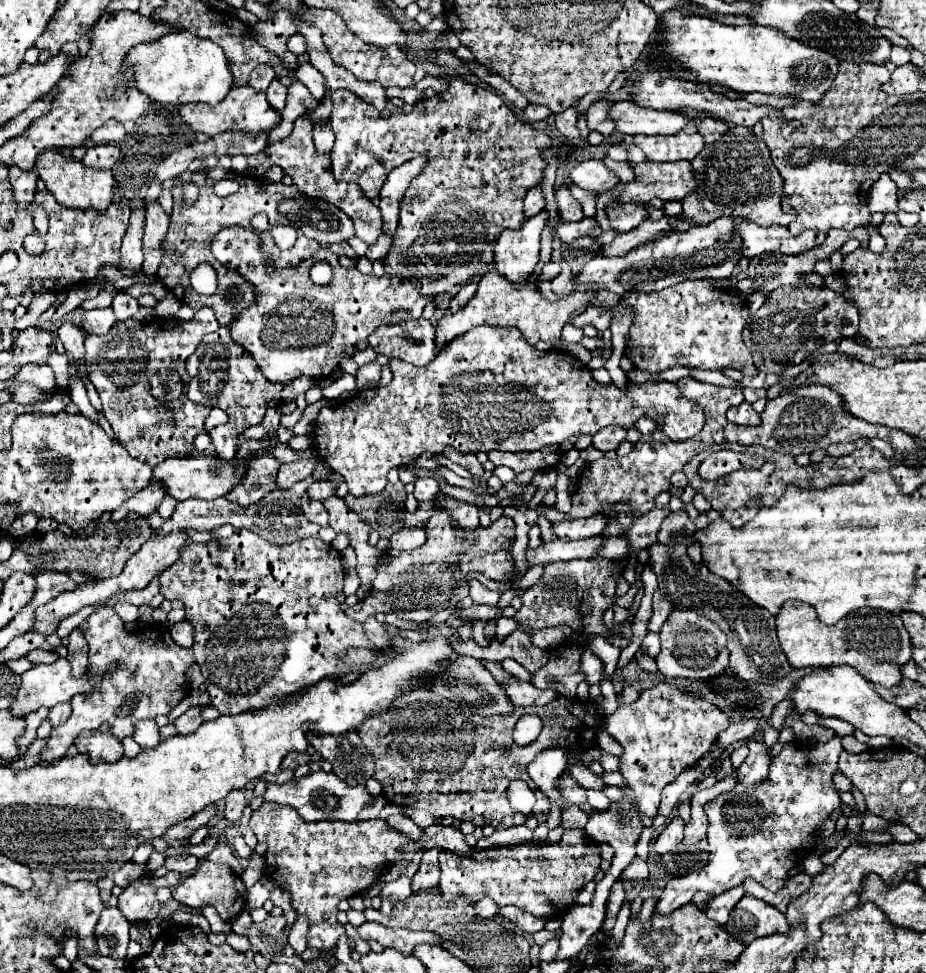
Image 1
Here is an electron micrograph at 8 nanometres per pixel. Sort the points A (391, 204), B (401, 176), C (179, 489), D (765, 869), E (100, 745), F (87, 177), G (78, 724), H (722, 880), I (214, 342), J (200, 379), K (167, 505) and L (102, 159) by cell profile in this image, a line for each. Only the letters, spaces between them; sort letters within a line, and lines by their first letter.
A B
C
D H
E
F
G
I J
K
L

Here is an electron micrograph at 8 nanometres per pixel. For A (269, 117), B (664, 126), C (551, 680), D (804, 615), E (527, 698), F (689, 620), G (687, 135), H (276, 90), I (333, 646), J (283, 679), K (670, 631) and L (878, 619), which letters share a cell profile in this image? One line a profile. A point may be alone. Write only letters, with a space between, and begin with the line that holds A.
A
B
C
D L
E
F K
G
H
I J

